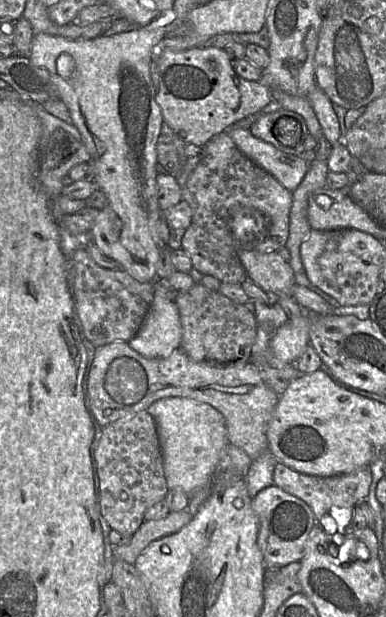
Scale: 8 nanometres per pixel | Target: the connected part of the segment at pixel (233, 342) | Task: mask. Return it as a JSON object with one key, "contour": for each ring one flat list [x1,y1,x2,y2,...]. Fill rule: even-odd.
{"contour":[[200,283,175,298,182,326,180,348,193,361,216,366,233,366,250,362,256,340,257,324,254,312,246,304,238,304]]}

